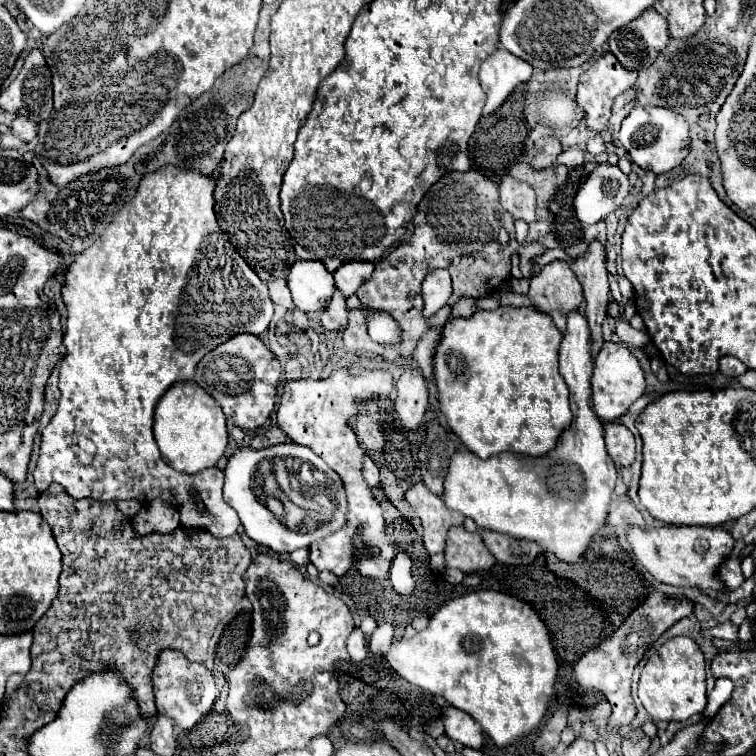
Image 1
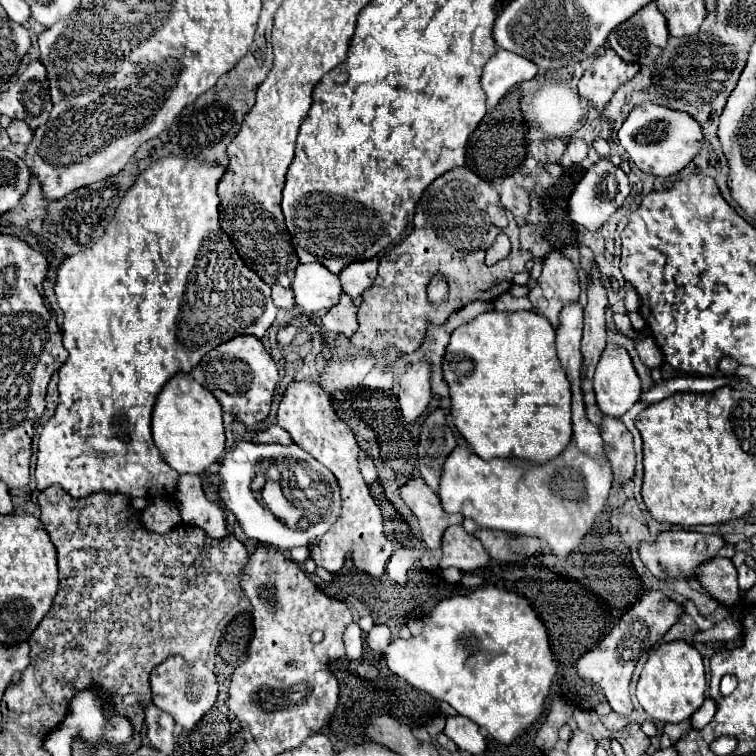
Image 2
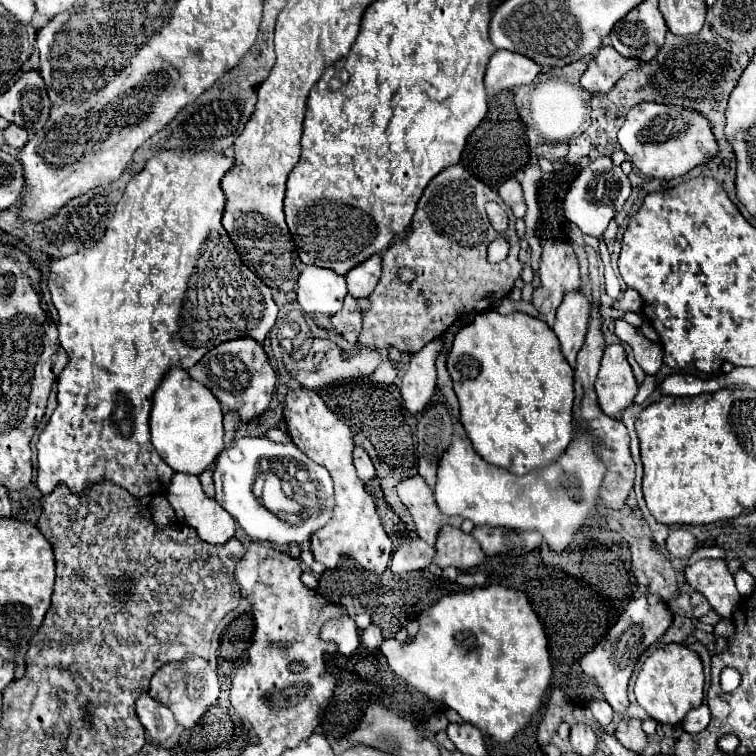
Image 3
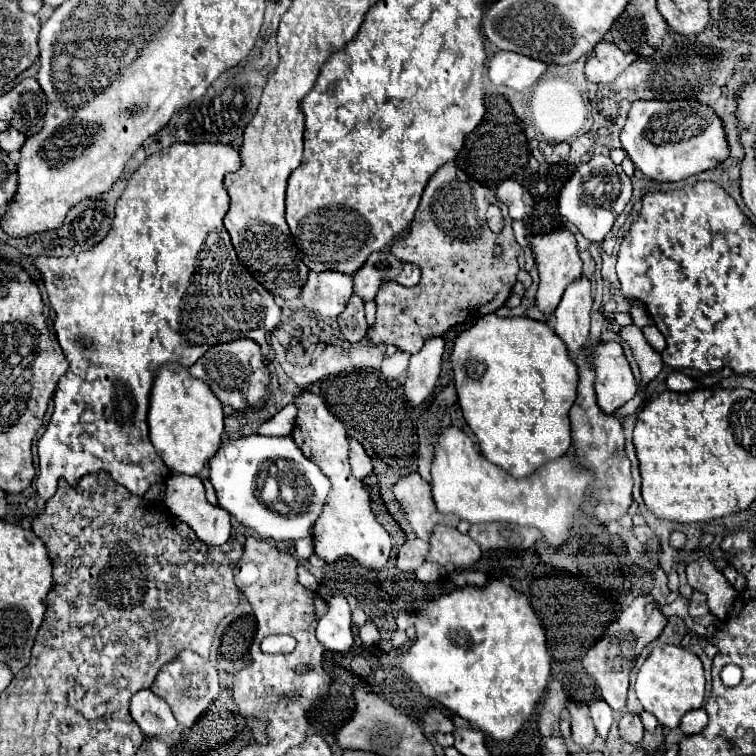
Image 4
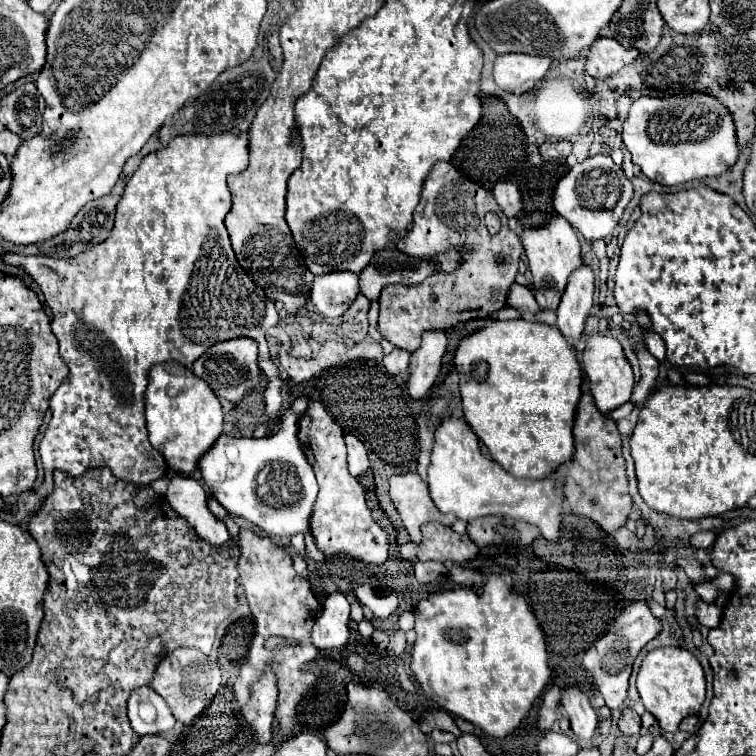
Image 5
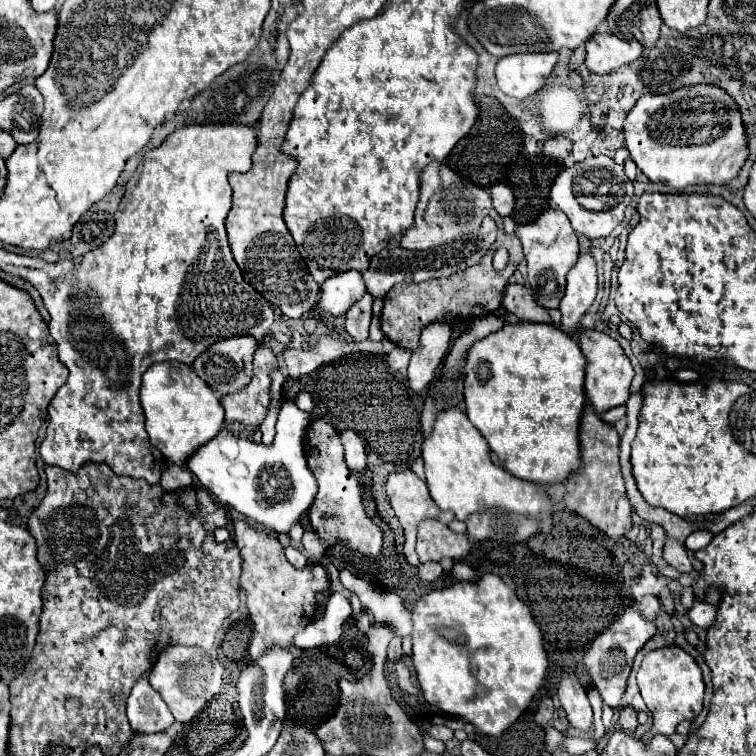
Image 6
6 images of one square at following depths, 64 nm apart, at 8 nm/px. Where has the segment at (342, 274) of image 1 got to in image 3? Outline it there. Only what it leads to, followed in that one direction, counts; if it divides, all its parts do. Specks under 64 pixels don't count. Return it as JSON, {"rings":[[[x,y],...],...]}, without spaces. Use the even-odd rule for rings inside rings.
{"rings":[[[374,254],[364,264],[358,264],[356,268],[352,268],[352,272],[348,272],[344,276],[346,284],[348,284],[348,294],[354,296],[354,298],[370,296],[370,292],[378,284],[380,272],[382,272],[382,258],[380,258],[380,254]]]}

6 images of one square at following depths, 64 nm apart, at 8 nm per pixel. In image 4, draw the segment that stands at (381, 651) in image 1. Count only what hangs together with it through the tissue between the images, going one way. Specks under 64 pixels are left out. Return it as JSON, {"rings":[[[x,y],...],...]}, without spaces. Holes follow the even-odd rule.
{"rings":[[[370,620],[359,628],[359,637],[362,643],[367,646],[378,645],[381,641],[377,626]]]}

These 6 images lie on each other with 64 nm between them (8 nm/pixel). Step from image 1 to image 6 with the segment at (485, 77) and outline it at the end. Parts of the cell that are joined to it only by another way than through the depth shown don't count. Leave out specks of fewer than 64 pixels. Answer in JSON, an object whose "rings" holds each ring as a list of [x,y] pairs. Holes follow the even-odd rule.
{"rings":[[[556,52],[546,54],[510,54],[498,60],[496,80],[504,94],[526,98],[538,92],[558,62]]]}

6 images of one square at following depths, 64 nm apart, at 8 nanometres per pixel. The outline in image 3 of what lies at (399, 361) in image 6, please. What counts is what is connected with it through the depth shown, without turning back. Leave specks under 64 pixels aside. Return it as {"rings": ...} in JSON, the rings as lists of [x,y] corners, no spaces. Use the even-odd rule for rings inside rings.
{"rings":[[[384,360],[384,362],[374,370],[374,374],[370,376],[370,380],[376,382],[376,384],[392,384],[394,378],[396,378],[396,368],[394,368],[394,364],[396,364],[396,362],[392,362],[392,360]]]}

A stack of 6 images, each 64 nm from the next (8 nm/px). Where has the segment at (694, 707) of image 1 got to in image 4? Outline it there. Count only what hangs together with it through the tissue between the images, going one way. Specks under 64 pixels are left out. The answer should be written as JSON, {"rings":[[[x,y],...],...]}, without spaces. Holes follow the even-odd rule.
{"rings":[[[656,646],[652,654],[646,658],[642,668],[638,670],[636,678],[636,696],[646,712],[654,714],[658,722],[666,728],[676,728],[680,724],[680,718],[694,708],[700,708],[704,702],[704,670],[698,656],[672,646]]]}

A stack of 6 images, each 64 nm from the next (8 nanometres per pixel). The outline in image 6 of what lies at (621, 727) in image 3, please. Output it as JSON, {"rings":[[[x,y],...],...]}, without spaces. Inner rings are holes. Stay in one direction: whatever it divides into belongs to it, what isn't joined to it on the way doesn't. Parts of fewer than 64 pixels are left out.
{"rings":[[[624,706],[620,710],[620,720],[618,722],[620,722],[620,726],[622,726],[624,732],[634,734],[634,730],[638,728],[638,714],[636,714],[636,710],[632,706]]]}

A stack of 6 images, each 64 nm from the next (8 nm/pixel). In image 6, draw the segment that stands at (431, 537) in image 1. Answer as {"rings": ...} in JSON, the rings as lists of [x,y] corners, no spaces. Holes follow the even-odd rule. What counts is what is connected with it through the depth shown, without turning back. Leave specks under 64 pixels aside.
{"rings":[[[406,470],[406,472],[398,472],[398,474],[390,474],[388,476],[388,482],[386,482],[386,494],[390,498],[390,504],[402,524],[405,533],[405,542],[403,544],[403,555],[407,557],[407,561],[417,566],[420,564],[419,557],[415,550],[418,522],[420,520],[426,520],[426,518],[434,518],[434,520],[440,520],[442,524],[450,524],[454,520],[452,512],[442,512],[430,498],[430,492],[426,488],[426,482],[420,480],[412,470]]]}

